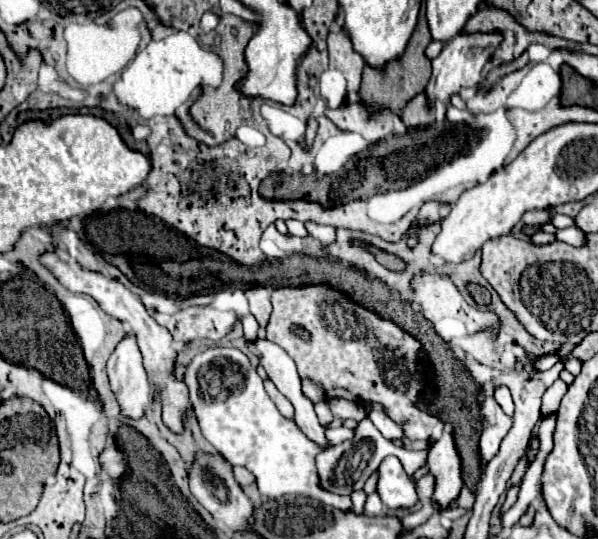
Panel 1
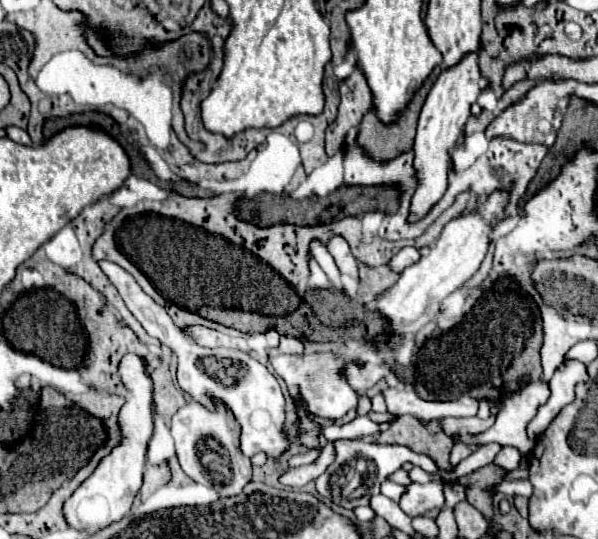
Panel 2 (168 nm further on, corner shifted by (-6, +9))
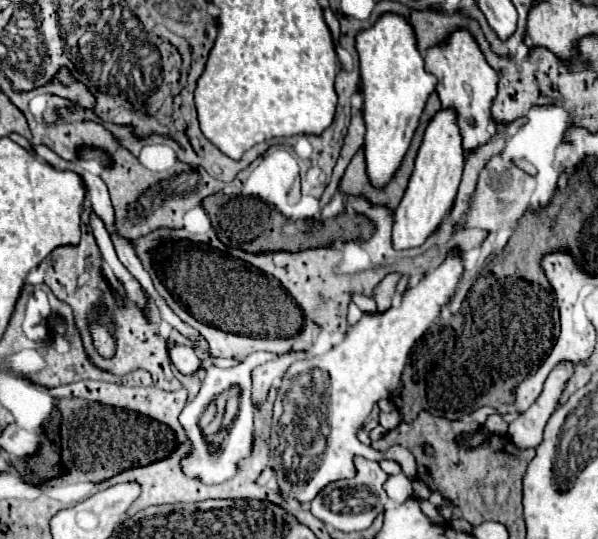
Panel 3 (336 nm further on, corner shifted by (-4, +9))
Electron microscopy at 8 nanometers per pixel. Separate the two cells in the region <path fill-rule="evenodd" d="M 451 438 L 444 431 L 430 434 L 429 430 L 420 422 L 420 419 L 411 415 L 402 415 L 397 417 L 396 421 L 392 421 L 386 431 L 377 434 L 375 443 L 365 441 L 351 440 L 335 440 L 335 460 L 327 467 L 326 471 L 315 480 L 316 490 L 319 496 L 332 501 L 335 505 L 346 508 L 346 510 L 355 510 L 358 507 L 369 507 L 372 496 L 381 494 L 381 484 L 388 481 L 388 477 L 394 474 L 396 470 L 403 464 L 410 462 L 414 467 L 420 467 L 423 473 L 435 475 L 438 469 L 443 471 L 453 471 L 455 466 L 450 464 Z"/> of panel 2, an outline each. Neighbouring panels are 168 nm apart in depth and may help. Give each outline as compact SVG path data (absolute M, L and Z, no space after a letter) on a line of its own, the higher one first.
M411 415L397 417L386 431L377 434L375 439L377 444L406 446L418 454L424 454L443 471L455 469L449 461L451 442L451 438L444 431L430 434L420 419Z
M339 439L333 444L336 453L335 460L315 480L315 486L319 496L346 510L353 511L358 507L369 507L372 496L381 494L381 484L388 481L388 477L407 462L413 464L414 467L420 467L423 473L433 476L439 469L431 458L418 454L406 446L382 445L356 439Z

